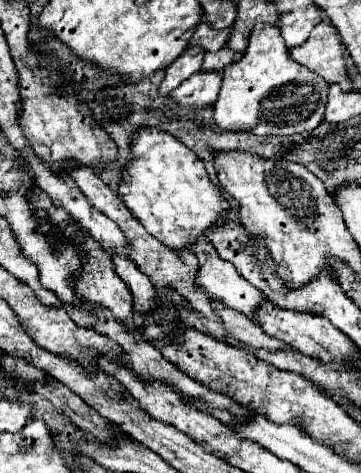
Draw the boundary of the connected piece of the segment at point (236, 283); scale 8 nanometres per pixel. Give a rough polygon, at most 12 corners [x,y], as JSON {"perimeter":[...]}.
{"perimeter":[[206,239],[192,249],[196,283],[228,309],[256,319],[266,299]]}

